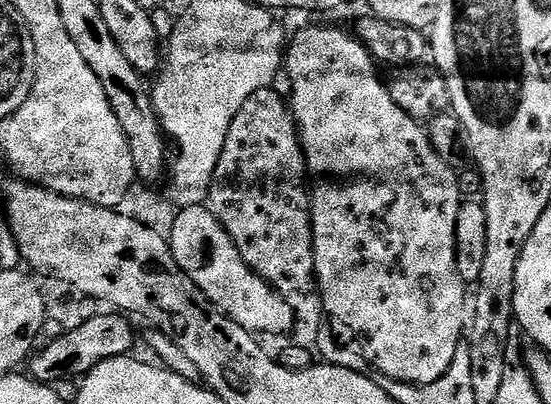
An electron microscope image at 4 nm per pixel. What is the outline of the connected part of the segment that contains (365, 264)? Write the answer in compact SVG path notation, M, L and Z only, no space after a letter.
M307 27L304 31L299 31L295 35L295 40L290 40L289 46L285 51L285 79L291 82L291 95L289 94L289 106L292 115L295 116L295 123L299 127L299 139L303 142L303 156L307 158L307 173L309 176L309 190L311 193L311 228L313 229L313 253L315 254L315 281L317 284L317 292L323 298L323 307L332 315L330 318L334 320L340 328L348 327L357 338L360 339L361 350L363 355L371 362L372 368L381 373L385 373L385 377L393 377L402 383L412 383L415 387L424 387L433 381L437 381L449 369L449 365L453 365L453 357L457 353L457 349L465 339L465 315L463 319L463 306L468 306L469 291L465 286L462 277L457 273L457 253L455 252L455 234L457 233L457 213L459 212L459 204L461 196L459 193L459 175L457 171L451 168L438 156L434 151L433 145L430 143L430 137L425 130L424 124L418 119L409 117L409 113L405 113L405 109L401 109L397 105L397 101L393 101L390 86L386 82L383 83L375 76L377 64L375 58L368 53L365 45L360 39L355 38L350 30L342 31L339 27Z

